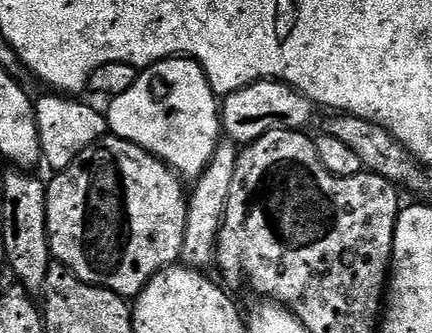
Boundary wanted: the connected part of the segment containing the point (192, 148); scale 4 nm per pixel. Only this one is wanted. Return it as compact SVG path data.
M169 57L157 61L155 65L147 65L139 72L136 83L132 83L132 87L128 87L124 95L113 98L109 105L110 109L105 110L106 124L113 136L151 153L165 165L169 165L179 178L198 179L205 174L212 155L218 150L223 131L219 94L212 91L210 81L204 70L198 66L198 62L191 61L189 57Z

